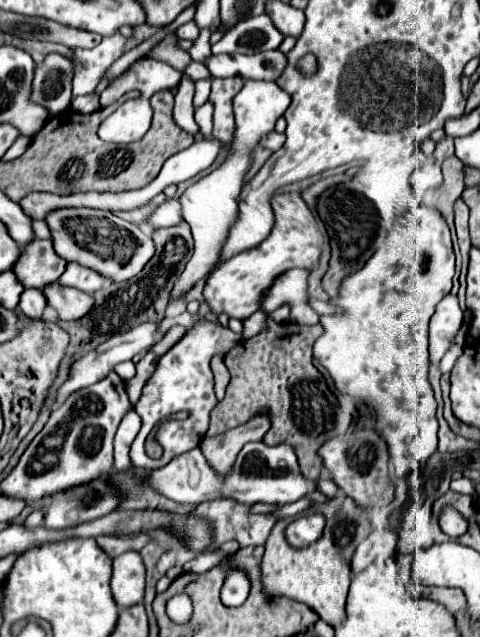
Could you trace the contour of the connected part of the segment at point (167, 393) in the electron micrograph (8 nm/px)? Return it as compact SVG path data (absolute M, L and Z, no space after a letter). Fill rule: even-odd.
M200 317L184 333L184 337L166 355L160 357L154 375L146 381L146 385L142 389L142 395L140 395L140 401L136 403L136 413L142 417L142 429L140 429L138 437L132 443L132 449L130 449L130 459L132 459L132 463L136 467L160 469L160 467L164 467L172 459L170 453L164 453L160 459L152 459L144 451L144 441L146 441L148 433L160 421L168 419L170 415L174 415L178 411L188 411L190 417L210 417L214 405L218 403L218 399L214 395L214 381L212 381L212 371L210 371L210 359L214 355L228 353L240 341L242 341L242 337L232 333L230 329Z

